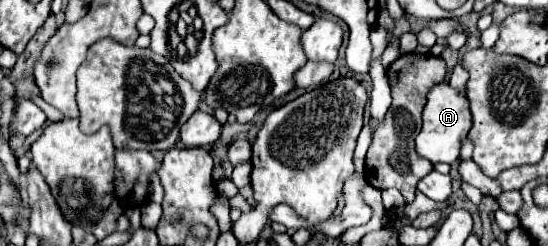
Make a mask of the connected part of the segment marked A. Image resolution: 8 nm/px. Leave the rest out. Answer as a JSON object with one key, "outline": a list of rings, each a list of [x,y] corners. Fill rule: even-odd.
{"outline":[[[447,82],[437,84],[431,88],[427,96],[427,104],[423,110],[423,128],[415,138],[415,150],[421,158],[427,158],[433,164],[435,162],[453,164],[459,158],[461,138],[467,136],[469,130],[471,130],[471,110],[467,96],[461,96]]]}

